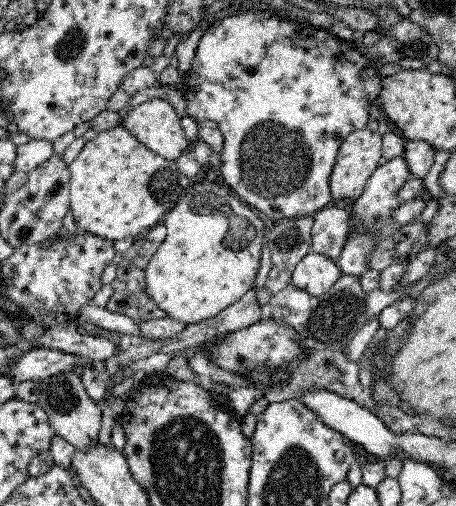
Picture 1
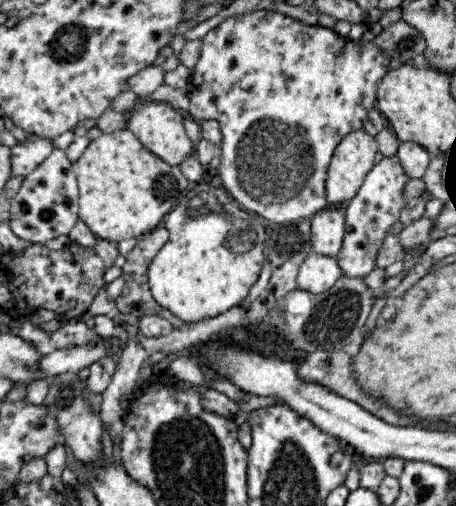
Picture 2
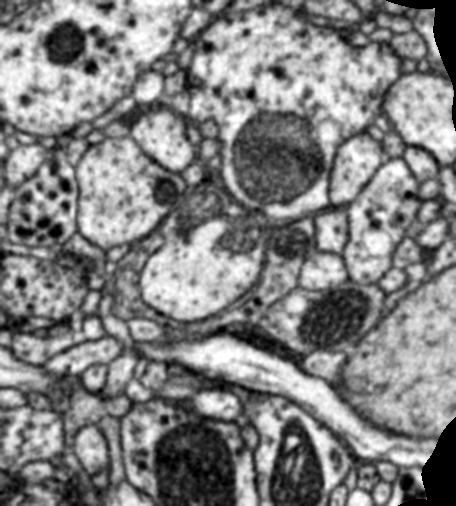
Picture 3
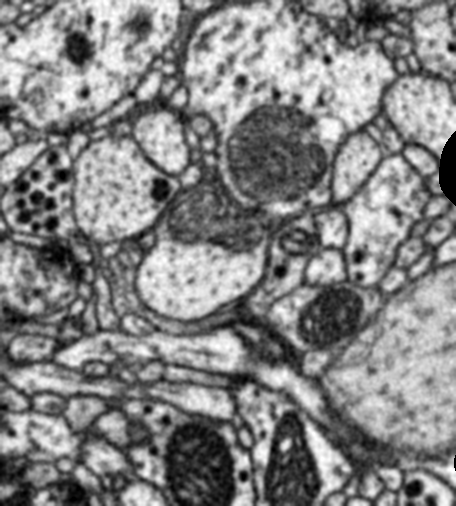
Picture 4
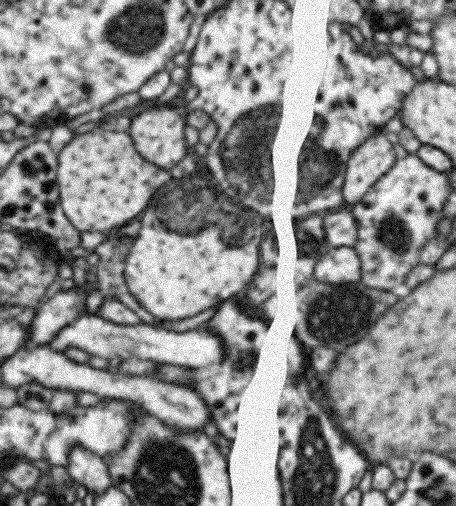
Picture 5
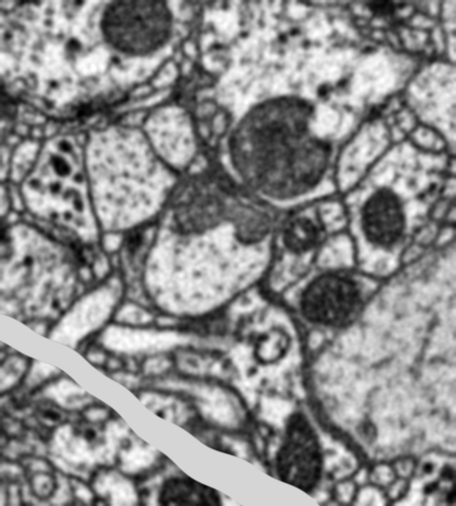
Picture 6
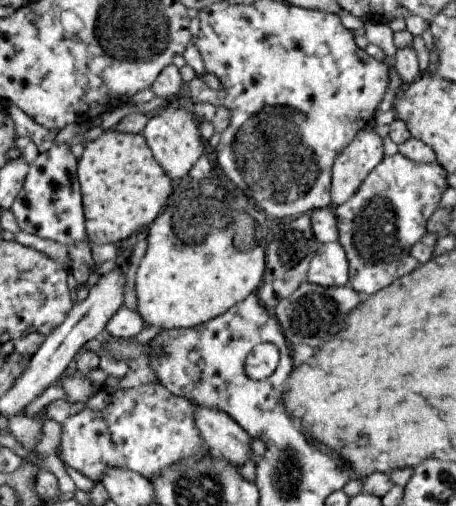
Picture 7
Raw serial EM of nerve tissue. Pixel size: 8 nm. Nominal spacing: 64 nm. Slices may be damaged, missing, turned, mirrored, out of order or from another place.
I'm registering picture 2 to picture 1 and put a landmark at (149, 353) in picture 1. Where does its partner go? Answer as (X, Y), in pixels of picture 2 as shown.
(153, 350)

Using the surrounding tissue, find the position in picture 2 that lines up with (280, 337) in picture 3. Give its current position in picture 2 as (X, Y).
(282, 337)

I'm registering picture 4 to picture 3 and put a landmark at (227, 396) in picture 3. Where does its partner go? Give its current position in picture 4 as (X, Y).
(227, 391)

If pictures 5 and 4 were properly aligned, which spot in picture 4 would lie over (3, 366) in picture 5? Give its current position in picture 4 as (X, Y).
(18, 380)

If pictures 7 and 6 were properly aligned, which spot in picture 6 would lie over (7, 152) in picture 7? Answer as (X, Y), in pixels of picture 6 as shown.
(16, 138)

